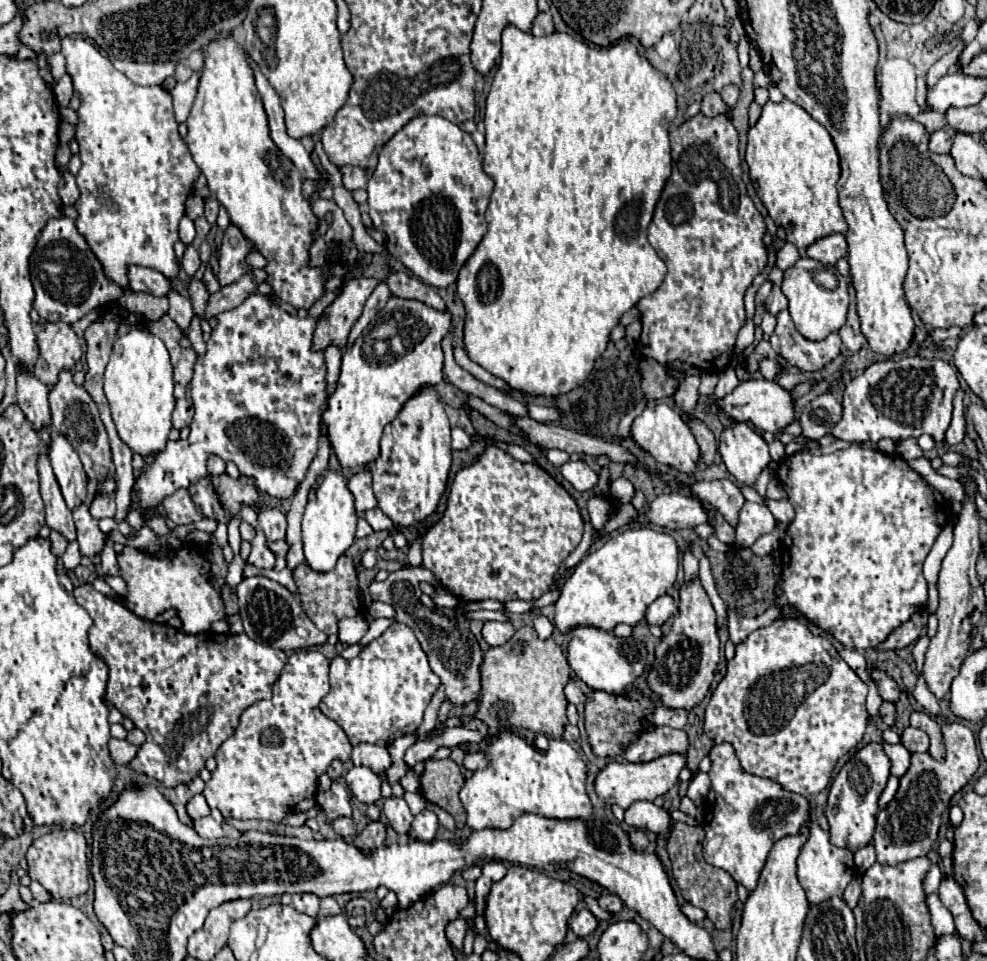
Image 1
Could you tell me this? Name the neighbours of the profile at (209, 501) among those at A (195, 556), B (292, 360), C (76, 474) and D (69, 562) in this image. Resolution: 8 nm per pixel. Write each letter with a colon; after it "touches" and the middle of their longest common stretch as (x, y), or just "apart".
A: apart
B: touches (254, 481)
C: apart
D: apart

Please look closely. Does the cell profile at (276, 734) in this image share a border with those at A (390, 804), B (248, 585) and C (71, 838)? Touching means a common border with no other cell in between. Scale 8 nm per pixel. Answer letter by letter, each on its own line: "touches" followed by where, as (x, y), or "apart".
A: apart
B: touches (298, 649)
C: apart

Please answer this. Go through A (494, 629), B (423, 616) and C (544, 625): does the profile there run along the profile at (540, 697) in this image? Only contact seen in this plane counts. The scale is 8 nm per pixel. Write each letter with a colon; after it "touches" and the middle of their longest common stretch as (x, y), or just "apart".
A: touches (507, 641)
B: touches (479, 676)
C: touches (537, 634)

